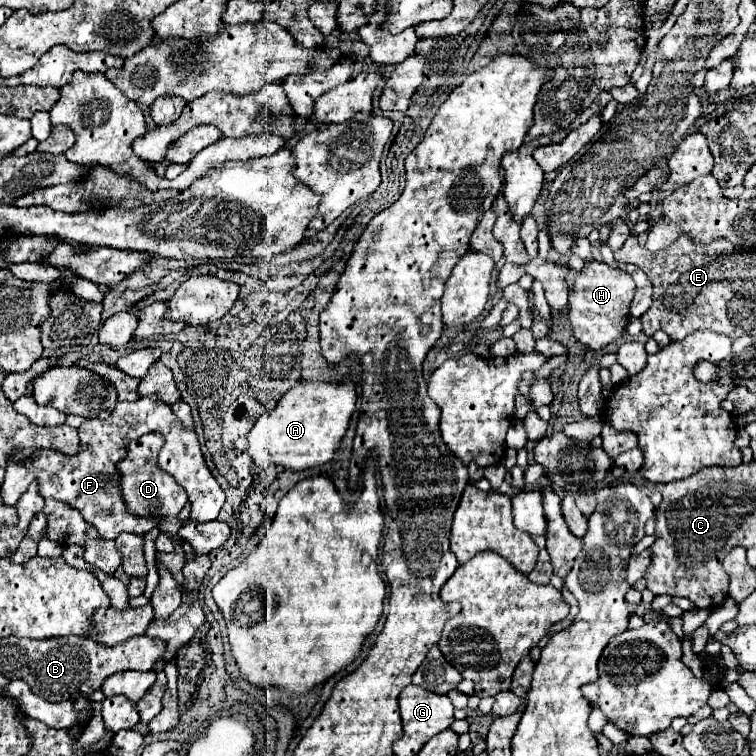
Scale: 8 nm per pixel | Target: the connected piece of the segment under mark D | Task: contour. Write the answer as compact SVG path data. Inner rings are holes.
M144 434L142 438L136 438L128 444L128 456L120 462L120 470L122 470L122 480L120 480L120 490L122 490L122 498L126 504L126 510L136 514L136 516L148 516L148 518L158 518L158 528L160 532L168 534L174 542L174 550L170 554L156 554L158 562L166 564L168 570L172 572L174 580L178 584L182 584L182 566L186 562L184 558L184 550L182 550L182 538L178 536L178 530L182 526L182 522L178 520L180 510L186 506L186 492L182 486L178 486L174 482L174 478L170 478L168 474L164 474L158 468L158 452L164 446L164 436L162 434Z

